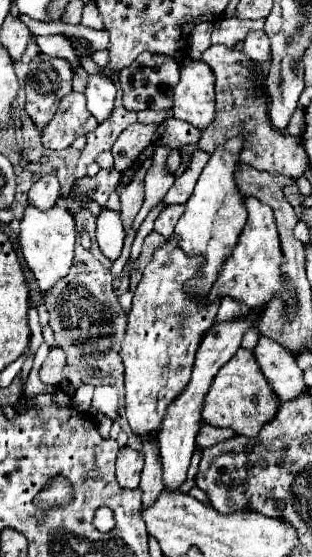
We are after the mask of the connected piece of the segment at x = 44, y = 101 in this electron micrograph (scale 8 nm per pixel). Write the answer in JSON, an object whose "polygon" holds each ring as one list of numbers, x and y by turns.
{"polygon":[[38,55,26,77,26,113,38,129,50,123,58,101,72,91,72,69,64,59]]}

